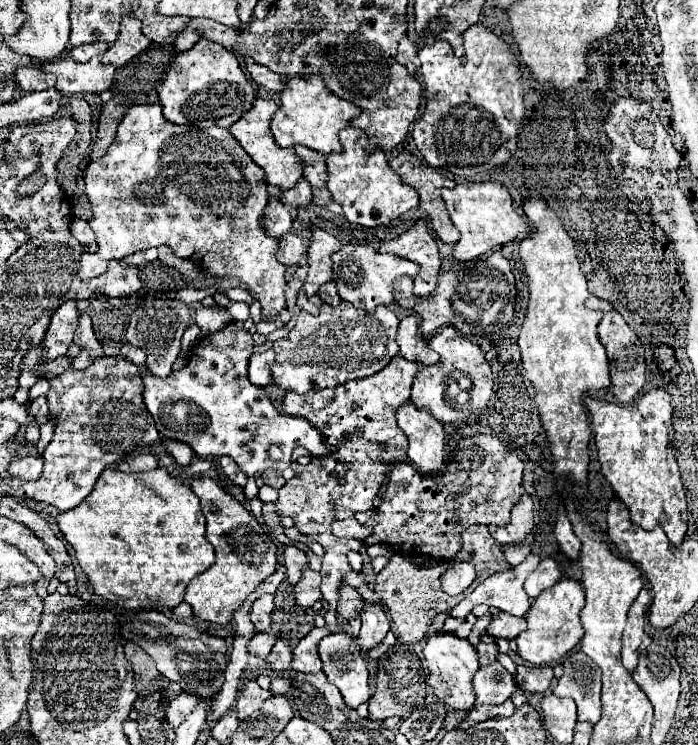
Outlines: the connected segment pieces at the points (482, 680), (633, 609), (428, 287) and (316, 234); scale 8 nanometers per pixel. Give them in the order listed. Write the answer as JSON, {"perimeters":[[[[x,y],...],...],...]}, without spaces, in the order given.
{"perimeters":[[[[499,661],[481,667],[473,677],[473,685],[477,693],[475,705],[497,705],[517,691],[513,675]]],[[[643,587],[627,611],[627,625],[623,631],[623,647],[621,647],[621,657],[623,657],[623,665],[627,671],[635,669],[639,651],[643,651],[643,647],[649,647],[651,643],[651,637],[645,631],[647,629],[645,613],[647,613],[649,601],[651,601],[651,593],[649,589]]],[[[419,219],[409,231],[383,243],[379,251],[399,255],[421,267],[415,277],[415,289],[413,289],[415,295],[427,295],[435,289],[441,261],[435,237],[431,235],[429,223],[425,219]]],[[[313,229],[313,237],[307,249],[307,263],[309,263],[309,275],[303,283],[305,295],[315,295],[319,287],[327,281],[331,281],[331,253],[339,251],[341,243],[329,235],[323,229]]]]}

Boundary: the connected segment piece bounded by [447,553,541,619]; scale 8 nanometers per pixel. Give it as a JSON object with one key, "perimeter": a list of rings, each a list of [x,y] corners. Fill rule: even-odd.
{"perimeter":[[[530,553],[517,567],[495,573],[481,581],[463,601],[459,601],[455,607],[449,609],[449,617],[463,619],[471,613],[471,609],[479,603],[485,603],[489,607],[497,607],[499,611],[507,611],[515,617],[525,617],[531,603],[523,589],[523,581],[531,571],[535,571],[540,563],[540,558]]]}

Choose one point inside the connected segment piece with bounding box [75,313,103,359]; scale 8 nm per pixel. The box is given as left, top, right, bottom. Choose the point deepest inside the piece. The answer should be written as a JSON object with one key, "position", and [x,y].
{"position":[84,337]}

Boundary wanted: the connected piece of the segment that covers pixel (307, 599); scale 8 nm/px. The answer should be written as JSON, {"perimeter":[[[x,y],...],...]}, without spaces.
{"perimeter":[[[305,567],[299,583],[293,587],[297,605],[301,605],[301,607],[313,607],[313,603],[317,603],[321,599],[319,585],[321,585],[321,575],[317,571]]]}

